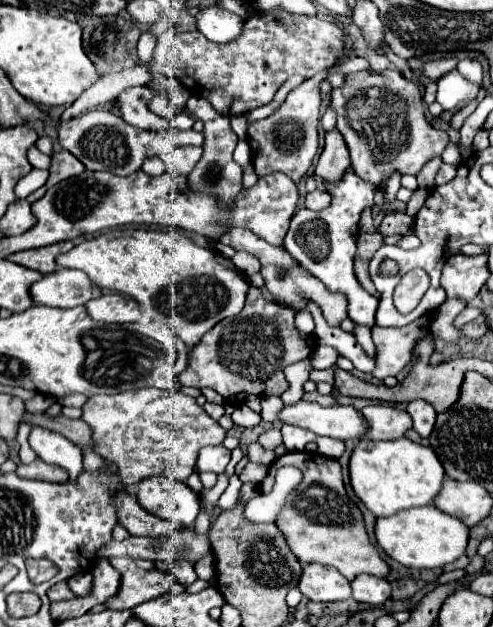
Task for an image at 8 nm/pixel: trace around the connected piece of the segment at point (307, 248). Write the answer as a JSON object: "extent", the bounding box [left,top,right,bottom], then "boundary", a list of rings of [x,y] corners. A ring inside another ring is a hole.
{"extent":[285,170,377,326],"boundary":[[[347,170],[339,182],[325,182],[325,190],[331,196],[331,204],[325,210],[313,212],[307,208],[301,208],[291,218],[291,228],[285,238],[287,252],[315,278],[319,278],[329,292],[345,294],[347,298],[347,312],[349,318],[355,324],[375,326],[375,304],[377,298],[367,294],[355,274],[353,274],[353,256],[355,256],[355,244],[357,244],[357,222],[363,212],[363,208],[373,206],[373,192],[375,186],[369,182],[363,182],[353,170]]]}

